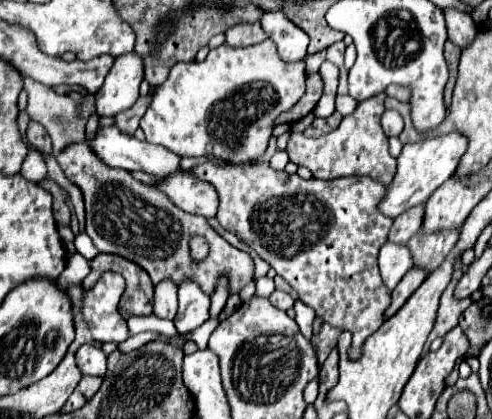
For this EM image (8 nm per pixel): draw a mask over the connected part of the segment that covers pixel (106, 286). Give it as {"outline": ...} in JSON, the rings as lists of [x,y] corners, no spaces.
{"outline":[[[104,272],[98,282],[82,294],[82,316],[96,342],[124,342],[130,336],[126,320],[118,314],[118,304],[124,292],[120,274]]]}

